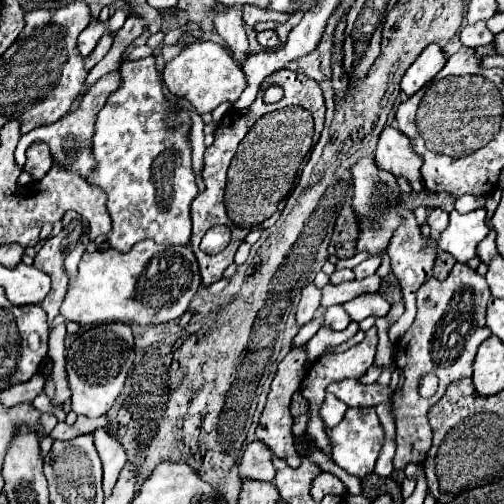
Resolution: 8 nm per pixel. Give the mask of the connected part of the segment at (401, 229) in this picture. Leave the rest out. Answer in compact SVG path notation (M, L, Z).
M403 211L403 223L395 229L391 243L387 247L387 255L391 257L391 269L397 275L399 283L401 283L401 291L403 291L403 299L405 299L405 313L395 321L395 325L389 329L389 339L391 343L397 343L399 337L411 327L413 319L415 319L415 291L433 277L433 263L435 263L435 251L437 251L437 239L425 239L417 227L415 215L413 211Z

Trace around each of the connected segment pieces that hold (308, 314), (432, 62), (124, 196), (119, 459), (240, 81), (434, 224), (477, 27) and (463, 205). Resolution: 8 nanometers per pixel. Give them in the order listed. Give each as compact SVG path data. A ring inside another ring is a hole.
M308 282L301 290L301 298L297 306L297 325L305 325L309 319L316 316L319 309L319 289L313 282Z
M429 45L425 51L413 61L413 65L407 69L407 73L401 79L401 89L407 97L417 93L421 87L425 87L445 65L445 53L439 45Z
M155 57L123 63L121 77L123 85L115 93L111 93L107 105L97 115L95 137L93 137L93 155L97 167L89 179L91 185L99 185L109 197L107 209L113 219L109 245L121 253L129 251L129 247L139 243L141 239L153 239L159 245L189 245L191 239L189 207L199 193L191 169L191 145L189 145L191 119L179 105L173 105L163 97L163 79L155 67ZM169 111L175 113L179 111L177 115L183 125L179 125L177 129L167 129L165 115Z
M97 429L93 435L95 435L97 453L101 457L103 466L103 492L105 498L107 498L111 495L111 491L113 491L119 471L123 469L123 465L127 461L127 453L125 453L123 445L119 443L119 439L113 437L113 435L109 435L107 429Z
M195 41L191 45L185 45L177 57L167 61L163 79L167 89L173 95L185 97L191 101L191 105L203 115L213 111L223 101L237 101L239 95L245 89L245 73L241 67L231 59L227 49L213 41Z
M429 209L429 217L427 217L427 223L433 231L441 233L445 227L447 227L447 221L449 221L449 215L443 211L443 209Z
M475 23L475 25L467 25L463 31L461 31L461 43L475 49L475 47L481 47L481 45L489 45L493 41L493 33L487 29L485 23Z
M461 195L461 197L457 199L457 203L455 203L455 209L457 209L459 213L467 213L467 211L475 211L475 209L479 209L479 207L483 207L483 205L485 205L485 197L475 199L473 195Z

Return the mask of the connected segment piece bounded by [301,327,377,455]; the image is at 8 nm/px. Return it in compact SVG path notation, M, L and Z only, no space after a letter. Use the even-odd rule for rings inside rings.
M371 327L369 331L365 331L365 339L363 339L359 345L355 345L355 347L343 351L343 353L319 357L319 359L309 367L309 371L307 371L307 375L305 375L303 383L301 383L301 395L309 401L309 407L311 407L311 421L309 421L307 433L309 433L311 437L315 437L317 447L321 447L323 453L327 453L327 455L329 455L329 443L327 443L329 437L325 435L325 423L323 423L321 417L319 417L319 405L321 405L323 399L325 399L325 387L327 387L329 383L333 383L333 381L341 381L341 379L349 379L349 377L351 377L351 379L359 379L359 377L373 365L375 349L377 349L377 329Z

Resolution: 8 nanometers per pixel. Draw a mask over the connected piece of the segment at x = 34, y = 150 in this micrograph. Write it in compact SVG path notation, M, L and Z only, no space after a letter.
M39 141L27 149L27 163L23 165L23 171L29 173L33 181L43 179L43 175L47 175L47 171L51 169L51 165L53 165L53 159L51 159L47 143Z

